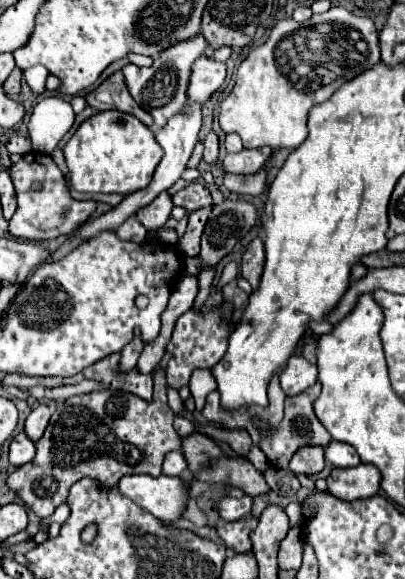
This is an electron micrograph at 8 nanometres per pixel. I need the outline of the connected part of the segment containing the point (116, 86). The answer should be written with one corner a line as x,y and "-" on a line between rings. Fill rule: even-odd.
115,72
111,78
107,78
95,92
89,92
85,96
87,104
93,108
93,110
119,110
119,112
125,112
125,114
133,114
137,116
145,126
153,128
153,120
151,116
141,110
137,106
137,102
131,98
129,90
127,90
127,84
123,80
123,74
121,72
-
99,94
107,94
107,98
97,98

